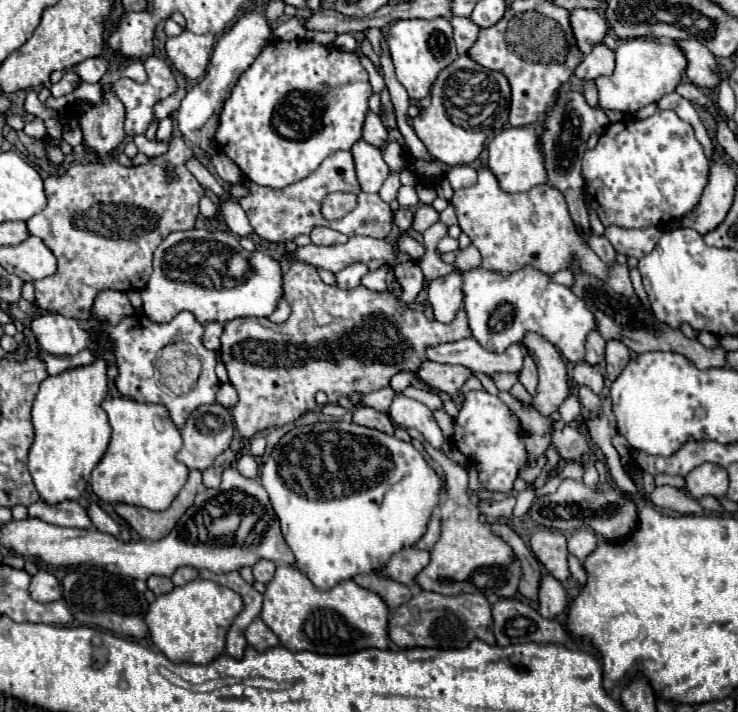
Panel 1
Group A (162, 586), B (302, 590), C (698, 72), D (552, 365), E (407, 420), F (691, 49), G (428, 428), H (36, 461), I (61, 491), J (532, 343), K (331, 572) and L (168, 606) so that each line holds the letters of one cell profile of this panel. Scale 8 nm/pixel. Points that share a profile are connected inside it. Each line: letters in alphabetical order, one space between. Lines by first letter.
A
B
C F
D J
E G
H I
K
L

